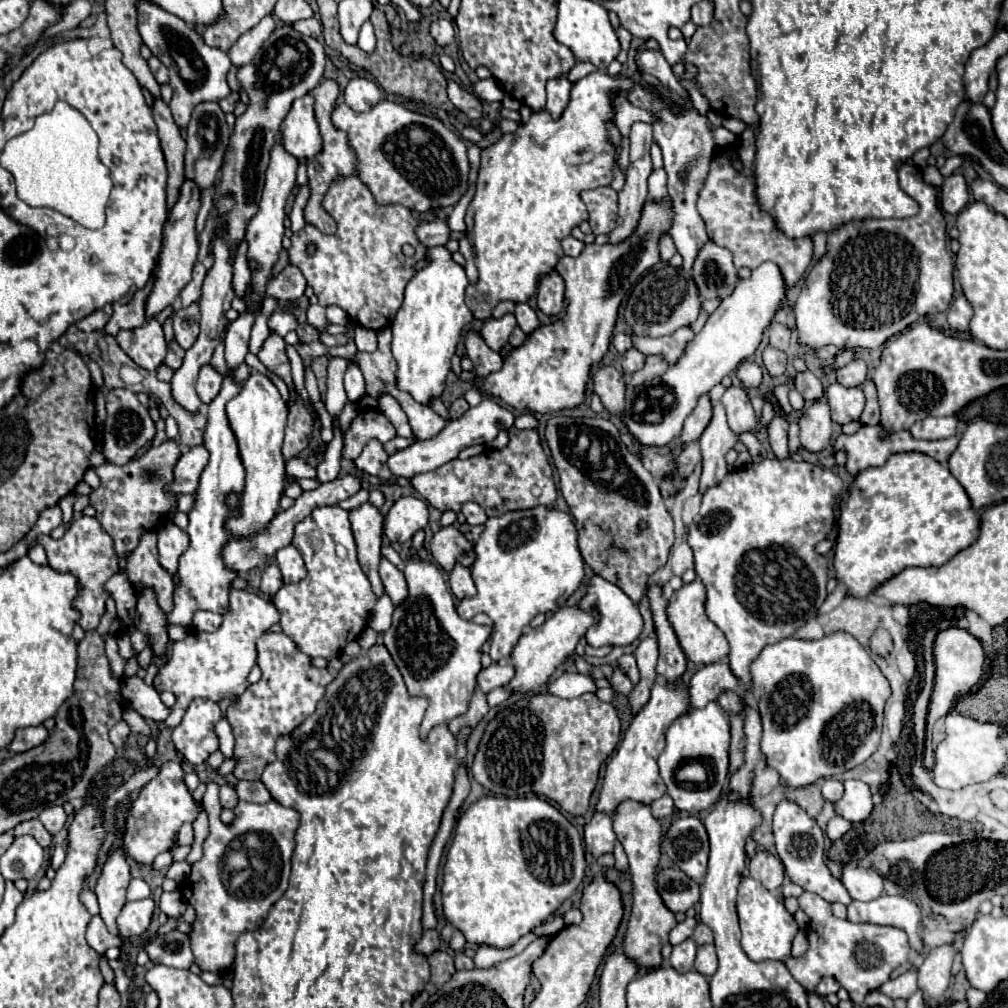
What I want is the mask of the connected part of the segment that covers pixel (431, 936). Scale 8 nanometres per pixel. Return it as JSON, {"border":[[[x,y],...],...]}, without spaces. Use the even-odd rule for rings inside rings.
{"border":[[[424,930],[424,932],[422,932],[422,938],[416,942],[414,950],[416,950],[418,954],[428,956],[428,954],[432,954],[432,952],[438,948],[438,944],[440,944],[440,934],[438,934],[436,930]]]}

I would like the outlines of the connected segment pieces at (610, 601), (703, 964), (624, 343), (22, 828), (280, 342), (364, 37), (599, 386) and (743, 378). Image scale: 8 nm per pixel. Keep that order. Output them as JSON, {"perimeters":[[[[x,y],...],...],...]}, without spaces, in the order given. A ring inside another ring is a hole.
{"perimeters":[[[[592,574],[592,578],[588,580],[588,586],[586,586],[586,592],[584,596],[580,598],[580,604],[578,604],[582,610],[598,610],[598,622],[592,624],[586,632],[586,642],[594,648],[600,648],[600,646],[624,646],[624,644],[630,644],[632,640],[638,638],[638,634],[642,632],[642,616],[638,612],[638,606],[612,582]]],[[[704,944],[698,948],[698,954],[696,954],[696,962],[694,962],[694,968],[704,974],[704,976],[712,976],[716,972],[716,966],[718,966],[718,958],[716,958],[716,950],[714,950],[714,944]]],[[[616,334],[614,338],[612,338],[612,344],[614,344],[614,348],[620,352],[620,354],[624,354],[626,350],[630,350],[634,344],[632,344],[632,338],[628,336],[628,334]]],[[[32,818],[32,820],[26,820],[26,822],[20,822],[16,828],[14,828],[14,834],[16,836],[24,836],[24,834],[30,834],[30,836],[34,836],[38,842],[40,842],[40,846],[50,846],[50,842],[52,842],[52,836],[50,836],[50,832],[44,828],[44,824],[38,820],[38,818]]],[[[270,332],[268,338],[264,340],[260,352],[258,352],[258,358],[260,362],[272,372],[276,374],[280,380],[286,382],[286,386],[292,386],[292,376],[290,376],[290,362],[286,358],[286,352],[284,352],[284,338],[278,336],[276,332]]],[[[366,22],[360,30],[360,38],[358,38],[358,46],[366,52],[372,52],[374,46],[376,46],[376,36],[374,36],[374,30],[372,30],[372,24]]],[[[604,366],[594,374],[594,392],[610,414],[624,412],[624,380],[616,368]]],[[[746,362],[746,364],[742,364],[742,366],[738,368],[738,378],[740,378],[740,382],[742,382],[746,388],[748,388],[748,386],[758,386],[760,380],[762,380],[762,370],[760,370],[760,366],[754,364],[754,362]]]]}

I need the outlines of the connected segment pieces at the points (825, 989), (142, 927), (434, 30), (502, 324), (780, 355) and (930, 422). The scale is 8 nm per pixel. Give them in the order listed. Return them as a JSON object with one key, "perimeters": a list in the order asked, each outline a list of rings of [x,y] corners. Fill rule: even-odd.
{"perimeters":[[[[822,978],[820,980],[820,984],[816,986],[816,992],[820,994],[820,996],[828,996],[828,994],[836,994],[840,990],[840,984],[834,980],[834,978]]],[[[152,898],[126,902],[120,916],[118,916],[118,920],[116,920],[118,932],[124,938],[142,936],[146,932],[146,928],[150,926],[152,914],[154,914],[154,900]]],[[[438,18],[430,26],[430,34],[434,36],[434,40],[440,46],[446,46],[446,44],[450,44],[454,40],[454,22],[450,18]]],[[[504,314],[500,320],[486,320],[480,334],[488,342],[488,346],[492,346],[492,350],[502,350],[514,328],[516,328],[514,314]]],[[[766,346],[764,350],[764,368],[768,370],[768,374],[774,376],[782,376],[786,372],[786,354],[780,350],[772,350],[770,346]]],[[[928,416],[920,422],[916,422],[910,432],[914,438],[924,438],[924,440],[932,440],[932,438],[950,438],[956,434],[956,416]]]]}

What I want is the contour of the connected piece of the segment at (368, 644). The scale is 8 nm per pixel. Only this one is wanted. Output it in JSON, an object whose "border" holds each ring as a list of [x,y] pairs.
{"border":[[[366,628],[364,632],[362,632],[362,636],[358,638],[358,644],[360,644],[360,648],[362,648],[362,652],[368,652],[374,644],[376,644],[376,632],[372,630],[372,628]]]}

